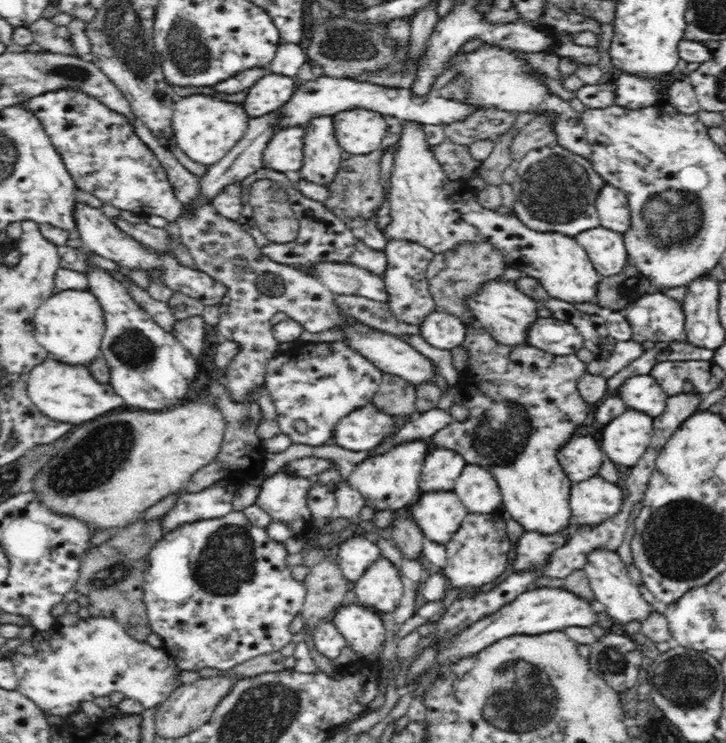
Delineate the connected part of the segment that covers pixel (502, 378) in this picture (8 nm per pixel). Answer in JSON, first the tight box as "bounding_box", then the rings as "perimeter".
{"bounding_box":[432,324,595,534],"perimeter":[[[477,324],[467,326],[465,341],[461,346],[467,350],[469,359],[467,367],[464,368],[462,375],[459,375],[458,385],[463,396],[465,396],[465,408],[467,408],[469,415],[467,416],[467,419],[462,422],[453,420],[447,427],[441,428],[435,435],[432,435],[434,446],[436,446],[436,448],[455,450],[465,458],[466,464],[477,464],[483,466],[486,470],[489,470],[494,477],[496,477],[496,481],[499,482],[500,491],[503,497],[502,506],[510,515],[512,515],[512,519],[522,526],[526,532],[538,532],[539,534],[556,534],[562,532],[562,530],[567,529],[571,523],[569,502],[572,482],[570,482],[570,479],[566,476],[557,456],[560,454],[560,448],[562,448],[572,436],[575,436],[576,428],[588,418],[588,414],[590,414],[595,407],[595,405],[582,399],[582,395],[580,395],[580,391],[578,391],[577,387],[579,378],[587,373],[587,363],[582,362],[577,354],[556,356],[528,344],[514,345],[513,347],[500,344],[498,341],[494,340],[494,337],[492,337],[490,333],[486,332]]]}

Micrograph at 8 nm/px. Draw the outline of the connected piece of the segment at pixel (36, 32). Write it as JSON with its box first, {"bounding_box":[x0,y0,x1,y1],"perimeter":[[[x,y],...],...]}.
{"bounding_box":[27,18,79,57],"perimeter":[[[41,18],[27,27],[32,33],[35,43],[42,46],[46,51],[64,56],[79,57],[71,42],[72,32],[66,26],[58,26],[51,19]]]}

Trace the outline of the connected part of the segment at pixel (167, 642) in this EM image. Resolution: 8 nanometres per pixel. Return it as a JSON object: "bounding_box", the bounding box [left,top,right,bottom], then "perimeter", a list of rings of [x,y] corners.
{"bounding_box":[143,511,306,671],"perimeter":[[[233,511],[220,519],[198,520],[163,534],[162,538],[154,544],[146,559],[150,560],[150,568],[148,568],[148,576],[144,578],[146,582],[143,586],[143,601],[147,607],[151,630],[162,637],[164,642],[162,649],[177,662],[178,669],[198,671],[201,668],[217,668],[218,670],[230,670],[237,664],[247,662],[248,659],[260,656],[260,654],[280,651],[292,641],[290,622],[302,610],[306,587],[304,582],[298,582],[292,578],[292,570],[286,562],[288,556],[289,553],[283,544],[271,540],[265,529],[252,525],[244,512]]]}

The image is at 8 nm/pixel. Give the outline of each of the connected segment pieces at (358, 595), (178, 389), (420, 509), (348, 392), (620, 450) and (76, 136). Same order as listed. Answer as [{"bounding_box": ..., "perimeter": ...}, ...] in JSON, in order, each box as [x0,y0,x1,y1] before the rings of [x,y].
[{"bounding_box":[352,556,404,613],"perimeter":[[[383,556],[352,584],[352,600],[376,613],[396,610],[404,594],[398,570]]]},{"bounding_box":[86,262,197,410],"perimeter":[[[88,262],[86,278],[88,290],[96,296],[101,304],[105,318],[105,333],[102,340],[102,356],[110,368],[110,384],[114,392],[128,404],[140,410],[162,410],[166,406],[178,404],[186,394],[190,384],[196,378],[197,357],[190,354],[172,332],[158,326],[148,313],[132,298],[125,284],[118,282],[110,272],[102,270]]]},{"bounding_box":[412,492,467,544],"perimeter":[[[426,492],[412,506],[412,517],[428,540],[446,544],[466,519],[467,509],[449,492]]]},{"bounding_box":[263,340,383,446],"perimeter":[[[344,340],[326,343],[298,342],[290,350],[268,360],[263,386],[268,389],[275,404],[281,432],[287,434],[294,444],[320,446],[330,442],[338,420],[372,400],[383,376],[379,368],[350,348]]]},{"bounding_box":[601,408,653,467],"perimeter":[[[627,408],[622,416],[605,424],[601,434],[601,449],[614,464],[633,467],[650,446],[653,418]]]},{"bounding_box":[24,89,183,224],"perimeter":[[[69,89],[33,96],[25,101],[24,105],[42,123],[66,169],[72,175],[76,188],[92,193],[92,196],[96,196],[103,204],[109,204],[120,210],[130,210],[143,217],[154,215],[165,218],[173,224],[183,214],[183,204],[176,198],[173,186],[167,178],[167,172],[147,144],[136,136],[131,122],[125,116],[114,112],[98,99]]]}]

